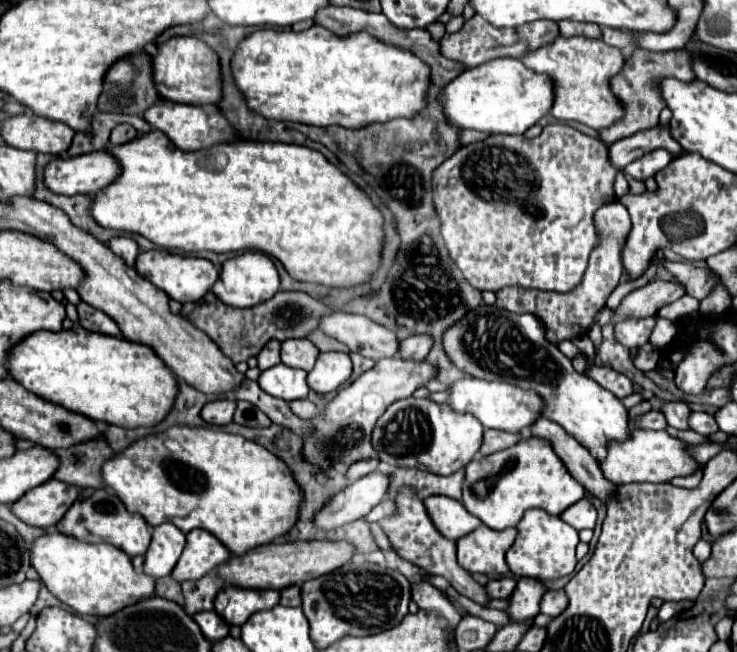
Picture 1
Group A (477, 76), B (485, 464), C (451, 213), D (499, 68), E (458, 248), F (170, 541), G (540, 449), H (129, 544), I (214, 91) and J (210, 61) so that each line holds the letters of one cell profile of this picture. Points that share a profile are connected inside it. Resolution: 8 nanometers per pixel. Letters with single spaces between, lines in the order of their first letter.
A D
B G
C E
F
H
I J

